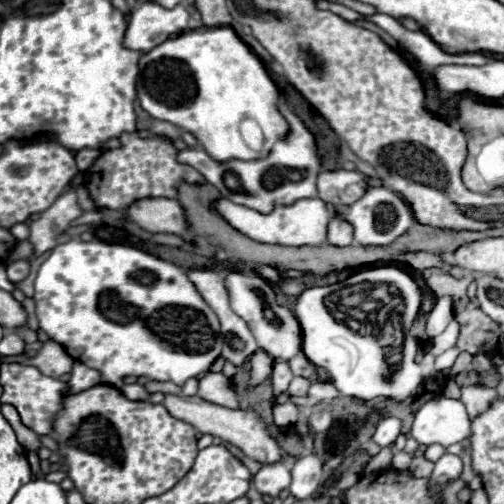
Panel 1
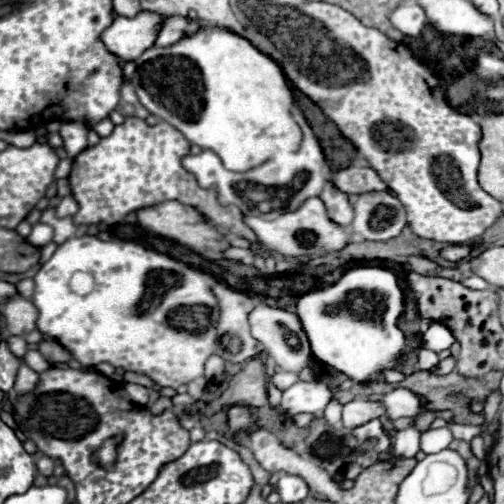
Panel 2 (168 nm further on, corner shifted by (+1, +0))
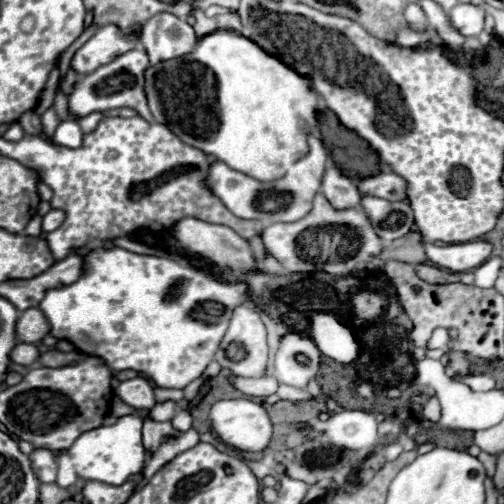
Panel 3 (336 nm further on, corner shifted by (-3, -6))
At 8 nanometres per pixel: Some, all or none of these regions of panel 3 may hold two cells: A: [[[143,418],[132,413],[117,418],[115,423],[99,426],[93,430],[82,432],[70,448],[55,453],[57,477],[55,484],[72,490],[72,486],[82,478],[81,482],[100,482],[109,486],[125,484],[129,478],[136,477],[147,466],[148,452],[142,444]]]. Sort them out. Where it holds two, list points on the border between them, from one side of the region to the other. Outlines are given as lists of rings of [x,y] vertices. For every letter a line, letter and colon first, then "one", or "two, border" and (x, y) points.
A: one

